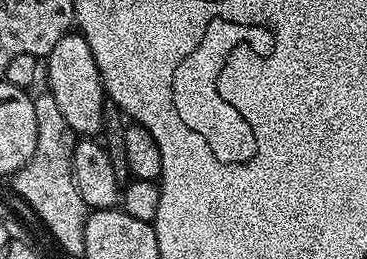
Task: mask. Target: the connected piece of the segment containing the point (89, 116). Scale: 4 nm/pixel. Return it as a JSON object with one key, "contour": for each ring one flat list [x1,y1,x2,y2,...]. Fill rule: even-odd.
{"contour":[[80,32,65,33,63,39,59,39,55,47,51,47,49,56,43,61,43,77,44,80,45,77,49,80,48,92,53,94,55,103,59,103,61,114,78,138,85,139,102,132,105,88,99,75,99,67,95,63,95,55,91,55,91,47]]}

